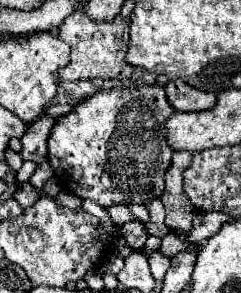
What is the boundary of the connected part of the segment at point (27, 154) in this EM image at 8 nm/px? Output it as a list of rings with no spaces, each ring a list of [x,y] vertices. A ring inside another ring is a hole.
[[[42,116],[38,118],[22,136],[22,150],[18,152],[22,160],[34,160],[34,162],[44,162],[48,156],[46,150],[46,138],[54,126],[56,118]]]

